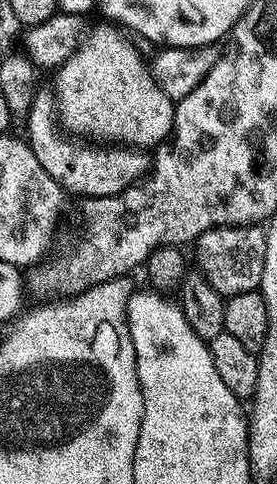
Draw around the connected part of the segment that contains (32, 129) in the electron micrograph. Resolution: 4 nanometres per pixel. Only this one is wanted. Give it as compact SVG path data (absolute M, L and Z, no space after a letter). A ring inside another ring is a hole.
M46 86L39 87L34 93L30 110L24 117L24 136L32 154L36 154L37 160L40 161L40 166L44 166L48 174L52 174L52 178L62 187L63 192L75 192L76 195L82 196L81 198L115 196L149 172L152 160L143 149L133 146L111 146L106 142L83 142L81 139L71 138L64 131L59 116L55 93L51 89L49 92Z

